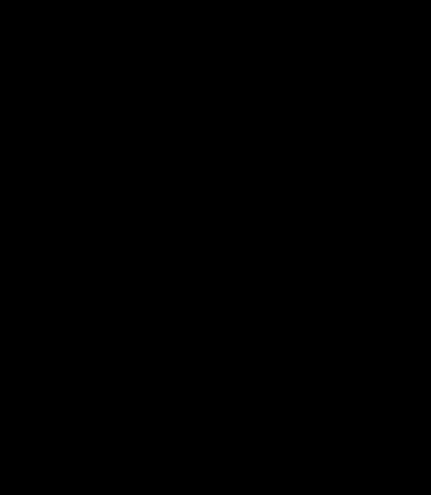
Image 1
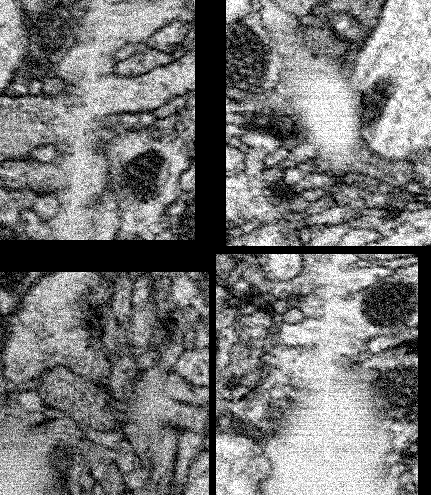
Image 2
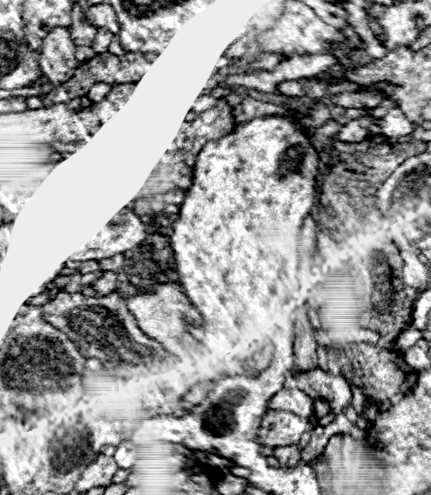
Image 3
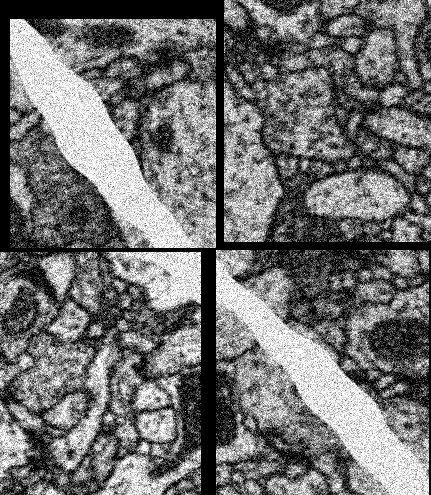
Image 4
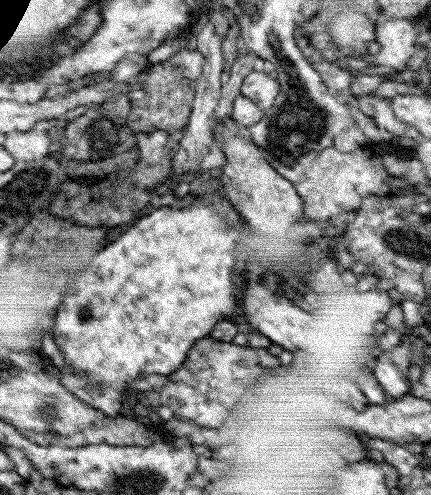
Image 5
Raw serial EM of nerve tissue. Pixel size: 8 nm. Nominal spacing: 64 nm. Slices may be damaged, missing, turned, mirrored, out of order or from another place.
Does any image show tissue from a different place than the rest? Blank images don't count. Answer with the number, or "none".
none

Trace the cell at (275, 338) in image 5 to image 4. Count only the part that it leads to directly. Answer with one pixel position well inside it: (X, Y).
(370, 196)

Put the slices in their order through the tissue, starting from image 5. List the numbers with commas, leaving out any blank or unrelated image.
5, 4, 3, 2

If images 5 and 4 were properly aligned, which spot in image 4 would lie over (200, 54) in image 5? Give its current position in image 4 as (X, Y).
(63, 428)

